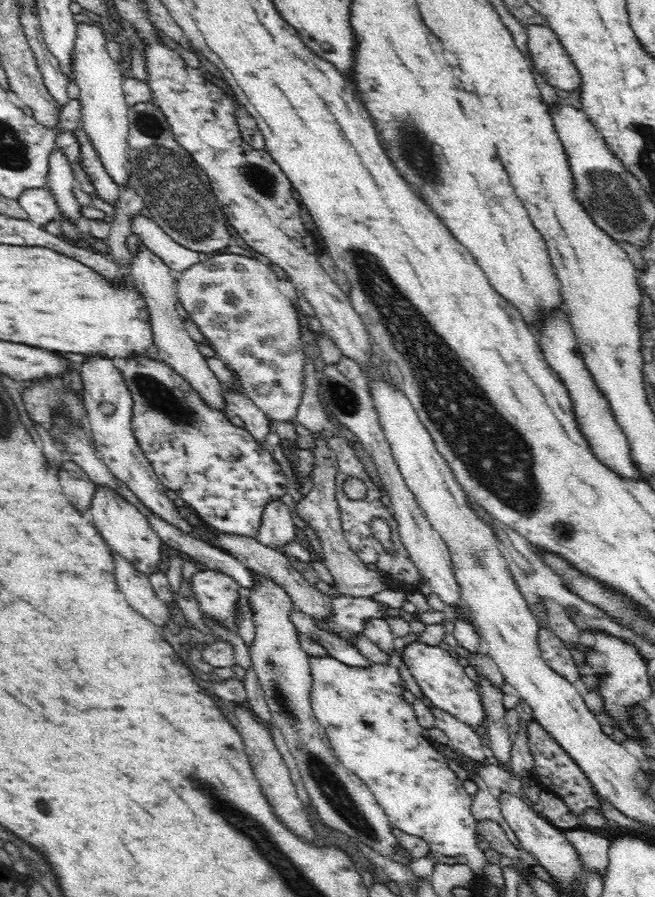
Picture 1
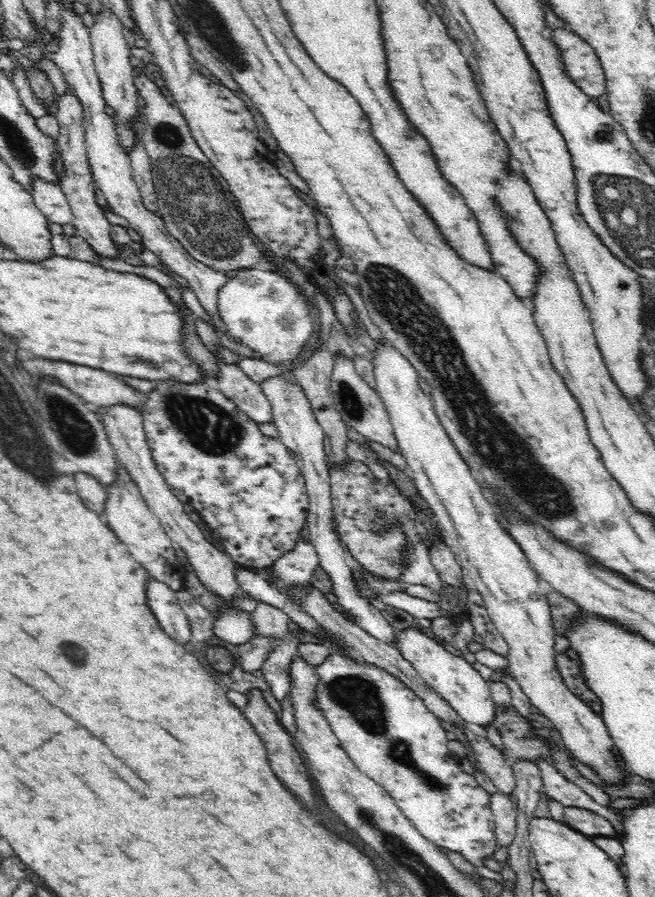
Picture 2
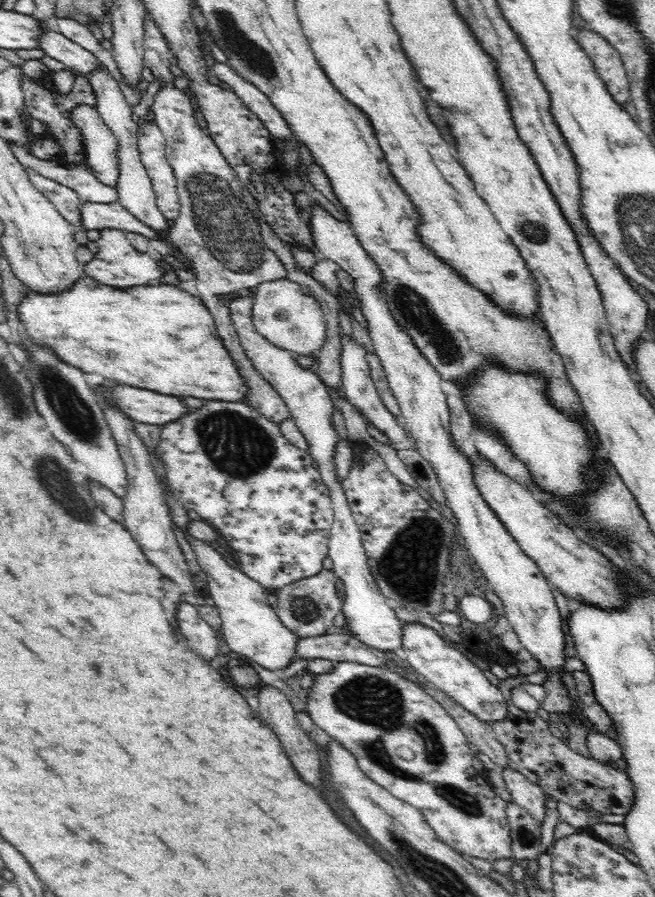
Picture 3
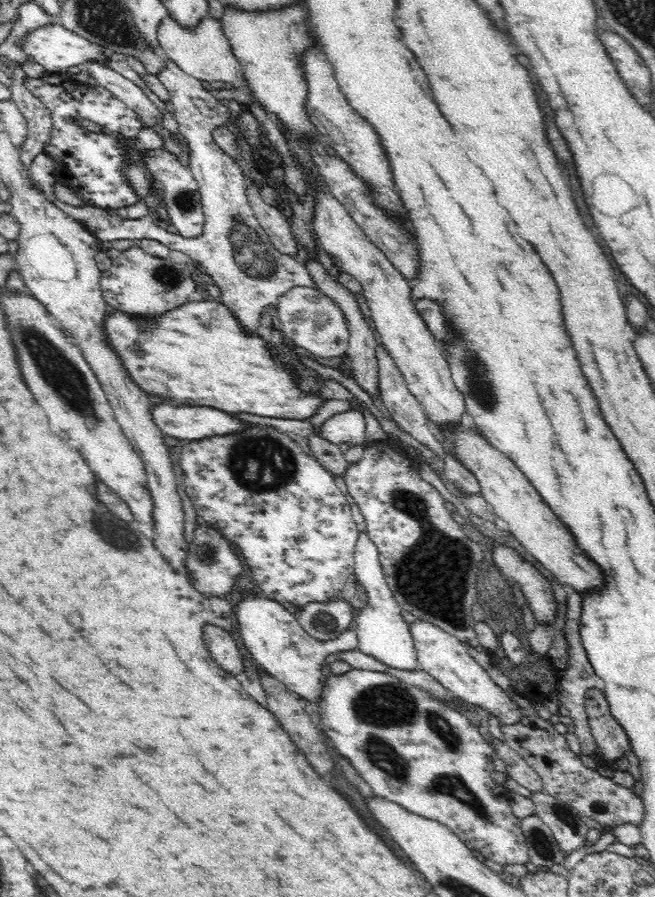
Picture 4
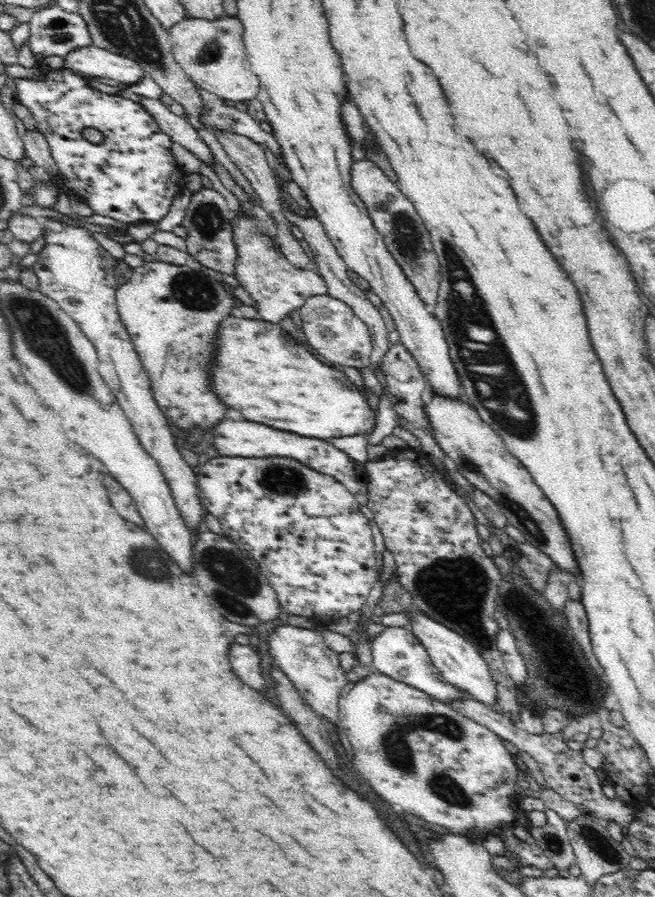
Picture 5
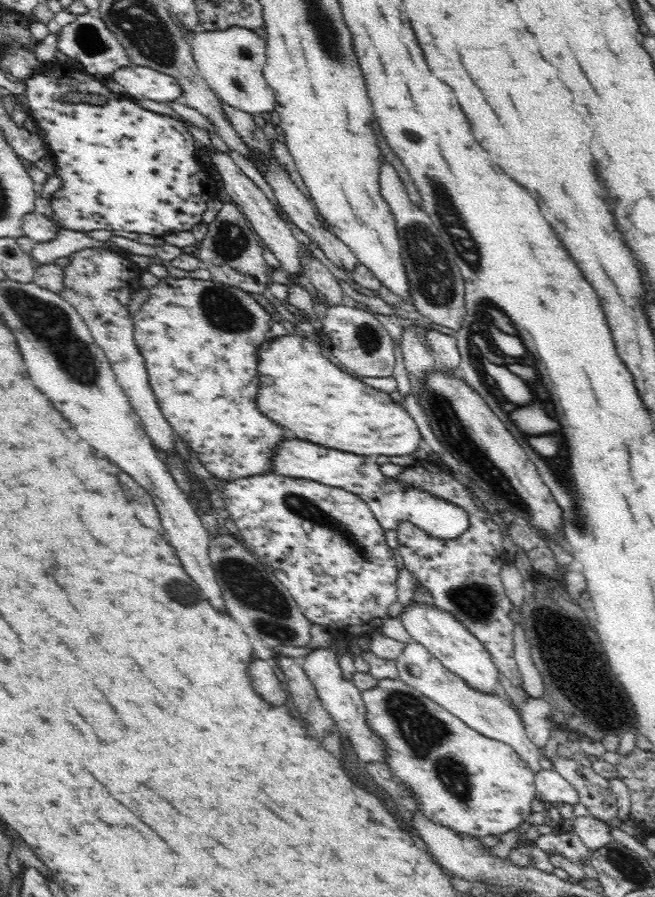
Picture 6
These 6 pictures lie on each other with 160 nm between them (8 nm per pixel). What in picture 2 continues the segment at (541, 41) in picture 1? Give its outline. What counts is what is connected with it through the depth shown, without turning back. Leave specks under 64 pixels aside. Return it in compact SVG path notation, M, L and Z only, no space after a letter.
M554 29L551 40L563 58L564 69L588 96L598 98L606 92L606 75L593 46L575 32Z

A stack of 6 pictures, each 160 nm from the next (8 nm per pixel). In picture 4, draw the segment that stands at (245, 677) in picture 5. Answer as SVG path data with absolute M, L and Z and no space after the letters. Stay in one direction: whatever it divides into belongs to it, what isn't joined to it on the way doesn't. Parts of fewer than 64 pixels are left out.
M206 625L203 634L206 636L206 644L208 644L210 652L224 670L233 673L234 676L240 673L246 674L240 646L230 632L215 625Z

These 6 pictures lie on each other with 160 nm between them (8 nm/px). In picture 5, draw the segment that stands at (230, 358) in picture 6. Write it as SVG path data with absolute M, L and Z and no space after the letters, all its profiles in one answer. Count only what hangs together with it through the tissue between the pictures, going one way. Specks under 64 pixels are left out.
M148 262L133 268L126 284L116 289L120 319L132 338L147 371L153 396L167 420L189 431L209 429L218 419L237 415L214 391L211 377L220 350L220 326L232 318L232 310L241 304L224 276L210 276L187 265Z

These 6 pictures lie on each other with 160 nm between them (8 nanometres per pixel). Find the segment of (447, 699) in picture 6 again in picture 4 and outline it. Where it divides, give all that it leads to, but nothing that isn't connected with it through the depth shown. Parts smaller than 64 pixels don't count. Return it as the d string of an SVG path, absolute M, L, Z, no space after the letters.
M359 534L353 557L355 558L357 583L366 588L371 601L368 602L368 606L361 610L359 617L354 618L353 627L358 635L359 651L384 665L390 665L392 669L412 671L412 673L424 671L417 662L409 624L404 621L400 605L395 602L384 576L382 563L379 559L379 550L368 535Z

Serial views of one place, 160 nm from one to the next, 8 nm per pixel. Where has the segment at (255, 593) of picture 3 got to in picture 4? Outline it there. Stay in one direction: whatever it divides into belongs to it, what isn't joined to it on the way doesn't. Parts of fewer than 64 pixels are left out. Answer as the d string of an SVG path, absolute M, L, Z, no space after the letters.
M242 592L238 602L236 602L236 618L238 618L238 626L240 626L240 634L242 635L242 642L244 646L250 650L253 658L256 660L259 668L265 670L268 674L272 674L280 682L283 682L290 691L296 696L319 704L321 694L323 691L323 684L325 678L328 676L324 673L324 666L326 666L326 658L330 654L341 653L342 651L349 651L358 649L358 635L354 627L346 629L338 638L329 641L321 641L303 629L299 623L296 615L284 609L280 603L264 598L262 596L252 596L250 592Z

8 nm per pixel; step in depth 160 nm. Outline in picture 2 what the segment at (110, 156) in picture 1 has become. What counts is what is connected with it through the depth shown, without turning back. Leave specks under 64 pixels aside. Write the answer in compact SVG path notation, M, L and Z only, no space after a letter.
M102 6L101 9L94 14L96 23L89 28L90 38L95 58L96 72L103 88L104 98L107 105L114 110L114 121L118 125L119 139L126 150L130 150L134 146L134 131L127 124L127 120L134 118L138 113L138 90L134 85L134 78L138 71L138 64L130 53L130 46L126 41L126 33L123 31L122 21L111 10Z

